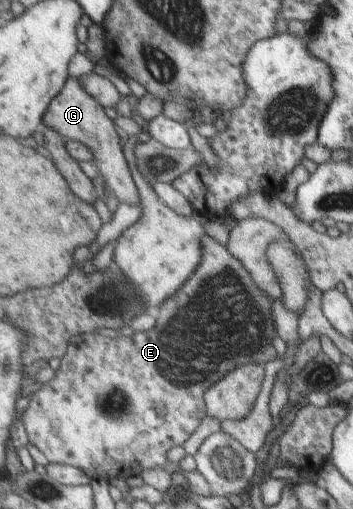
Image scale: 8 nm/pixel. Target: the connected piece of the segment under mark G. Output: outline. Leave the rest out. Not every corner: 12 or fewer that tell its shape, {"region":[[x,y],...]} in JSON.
{"region":[[69,76],[43,121],[86,144],[107,196],[140,204],[115,123]]}

